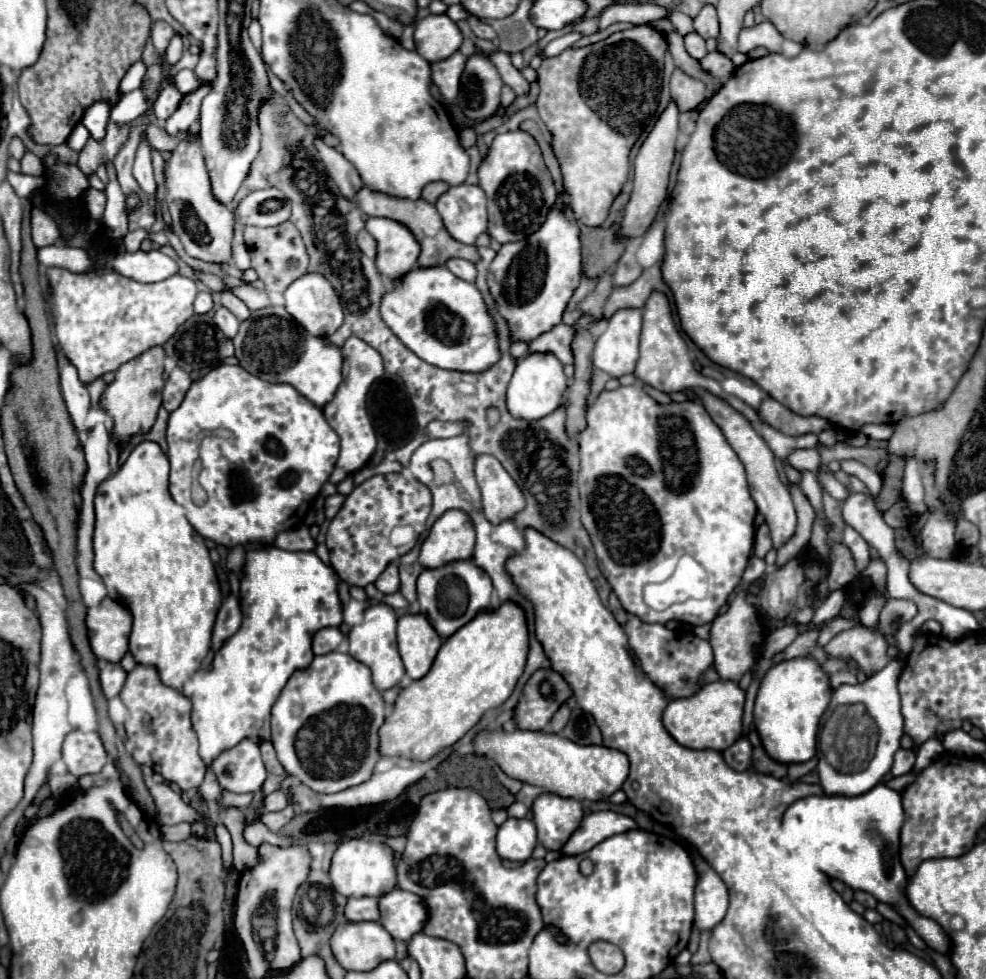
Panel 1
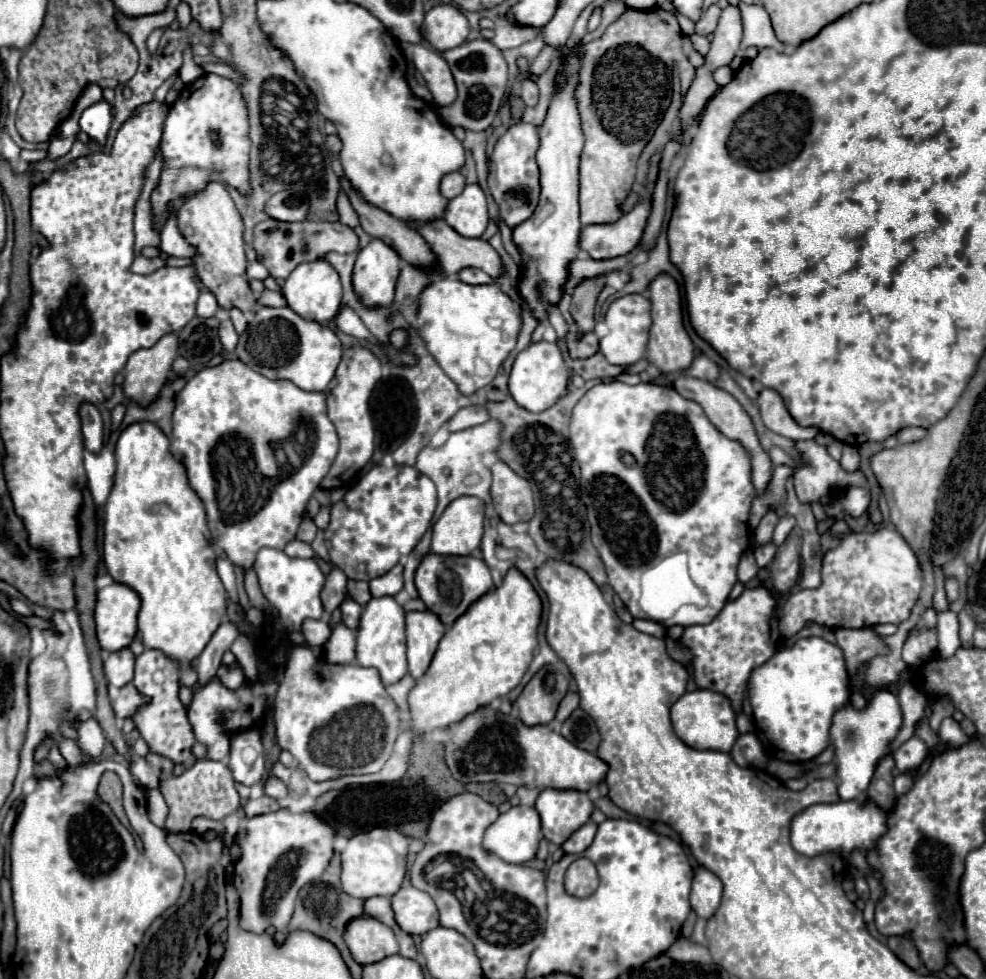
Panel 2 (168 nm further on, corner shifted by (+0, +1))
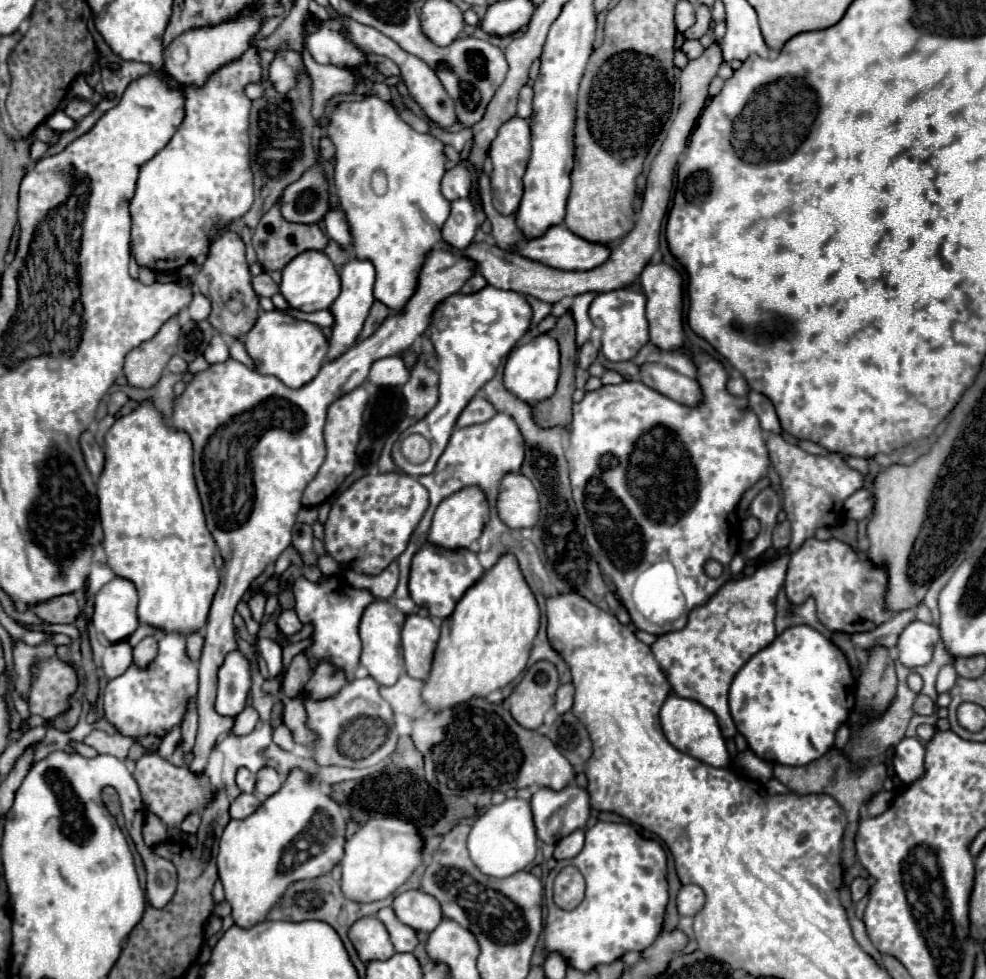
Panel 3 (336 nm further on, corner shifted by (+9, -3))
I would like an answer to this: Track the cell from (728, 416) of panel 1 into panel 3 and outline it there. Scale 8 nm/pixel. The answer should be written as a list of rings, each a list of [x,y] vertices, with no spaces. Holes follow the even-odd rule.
[[[644,363],[640,365],[640,377],[642,383],[648,385],[650,389],[678,401],[684,405],[696,405],[702,399],[700,385],[696,379],[690,379],[670,367],[658,365],[658,363]]]

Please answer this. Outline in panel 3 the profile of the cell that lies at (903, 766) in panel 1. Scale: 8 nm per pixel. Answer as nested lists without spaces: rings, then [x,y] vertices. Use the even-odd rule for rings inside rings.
[[[902,739],[894,755],[894,771],[898,779],[906,785],[914,783],[926,773],[924,767],[924,747],[918,739]]]

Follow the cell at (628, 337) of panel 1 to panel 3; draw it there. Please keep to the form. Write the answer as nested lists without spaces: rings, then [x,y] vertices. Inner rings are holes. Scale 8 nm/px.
[[[616,289],[608,293],[598,293],[590,305],[590,319],[594,327],[602,331],[602,353],[610,361],[628,361],[636,357],[640,347],[644,347],[650,339],[648,321],[646,321],[646,295],[634,289]]]

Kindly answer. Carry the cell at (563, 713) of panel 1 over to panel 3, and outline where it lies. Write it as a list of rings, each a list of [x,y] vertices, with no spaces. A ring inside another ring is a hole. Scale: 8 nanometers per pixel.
[[[572,683],[560,685],[558,691],[556,691],[556,705],[554,705],[554,709],[562,715],[562,713],[570,711],[572,701],[574,701],[574,685]]]

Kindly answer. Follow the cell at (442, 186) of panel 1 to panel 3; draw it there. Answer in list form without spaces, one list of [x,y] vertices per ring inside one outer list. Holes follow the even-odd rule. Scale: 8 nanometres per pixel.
[[[458,163],[450,171],[446,171],[446,175],[442,179],[442,195],[448,201],[468,197],[470,195],[470,183],[472,183],[472,175],[470,175],[468,167],[464,163]]]

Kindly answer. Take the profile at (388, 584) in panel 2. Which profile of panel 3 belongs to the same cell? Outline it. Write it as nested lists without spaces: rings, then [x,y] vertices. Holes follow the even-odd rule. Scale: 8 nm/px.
[[[392,561],[378,575],[364,575],[364,573],[356,573],[354,569],[350,569],[346,571],[346,581],[352,587],[368,589],[376,599],[390,599],[398,585],[398,561]]]

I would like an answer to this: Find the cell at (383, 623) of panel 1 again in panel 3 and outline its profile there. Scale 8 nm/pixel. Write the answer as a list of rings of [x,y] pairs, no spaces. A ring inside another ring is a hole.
[[[382,599],[372,601],[364,609],[364,615],[360,621],[360,639],[362,639],[360,663],[368,669],[368,673],[380,685],[394,685],[398,677],[404,673],[404,655],[402,655],[402,643],[400,643],[400,631],[404,621],[406,621],[406,615],[400,611],[392,611],[392,605]]]

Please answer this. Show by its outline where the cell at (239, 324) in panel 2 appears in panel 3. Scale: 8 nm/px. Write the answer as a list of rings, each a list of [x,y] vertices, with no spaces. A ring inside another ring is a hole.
[[[230,339],[228,343],[230,343],[230,357],[232,357],[232,359],[236,359],[236,361],[244,363],[244,365],[246,365],[246,367],[250,367],[250,369],[256,369],[256,365],[254,365],[254,361],[250,359],[250,355],[246,353],[246,349],[244,349],[244,343],[242,343],[242,341]]]

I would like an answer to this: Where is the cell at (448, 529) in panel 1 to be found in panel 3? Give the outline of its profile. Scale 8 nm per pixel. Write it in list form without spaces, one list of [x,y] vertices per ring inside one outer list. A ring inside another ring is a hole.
[[[464,487],[460,491],[456,491],[454,495],[446,497],[432,519],[432,527],[430,527],[430,535],[428,541],[442,545],[446,549],[458,549],[458,547],[470,547],[482,533],[486,521],[490,517],[490,509],[488,509],[488,499],[484,495],[484,491],[480,487]]]

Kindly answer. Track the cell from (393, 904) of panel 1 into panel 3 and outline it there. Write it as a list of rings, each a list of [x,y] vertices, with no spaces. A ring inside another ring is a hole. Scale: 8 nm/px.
[[[406,891],[394,899],[392,907],[398,919],[416,931],[430,933],[444,919],[438,899],[424,891]]]

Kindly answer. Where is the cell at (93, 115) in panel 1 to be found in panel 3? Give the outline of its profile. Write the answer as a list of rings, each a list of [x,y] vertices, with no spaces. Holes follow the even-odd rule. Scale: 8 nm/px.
[[[54,111],[54,113],[46,119],[46,125],[48,125],[50,129],[54,129],[54,131],[68,131],[68,129],[72,129],[76,123],[74,123],[64,111]]]

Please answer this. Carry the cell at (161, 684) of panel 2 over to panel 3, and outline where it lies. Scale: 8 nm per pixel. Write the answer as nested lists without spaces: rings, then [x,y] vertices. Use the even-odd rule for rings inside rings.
[[[144,637],[136,647],[134,647],[134,663],[144,667],[148,665],[148,661],[152,661],[152,657],[156,655],[156,637]]]

